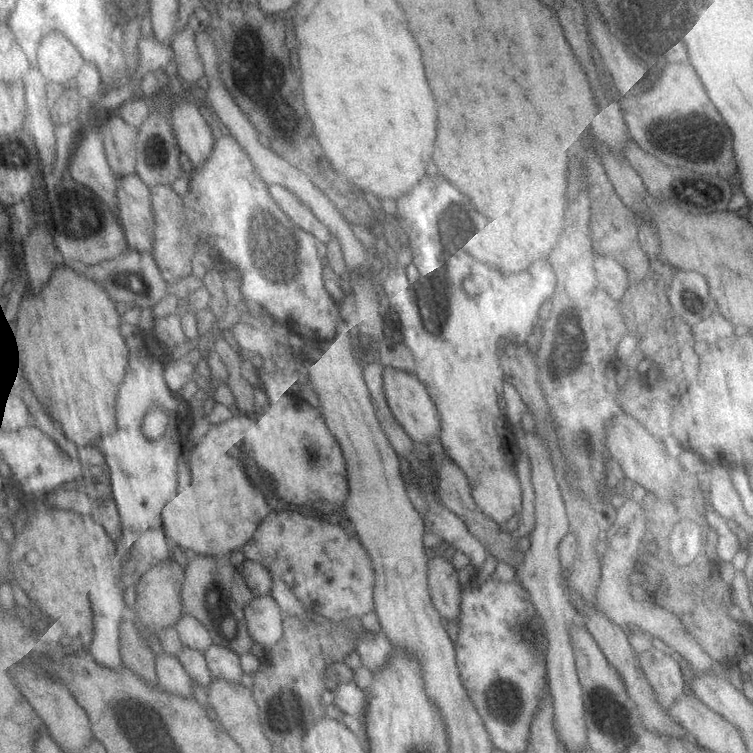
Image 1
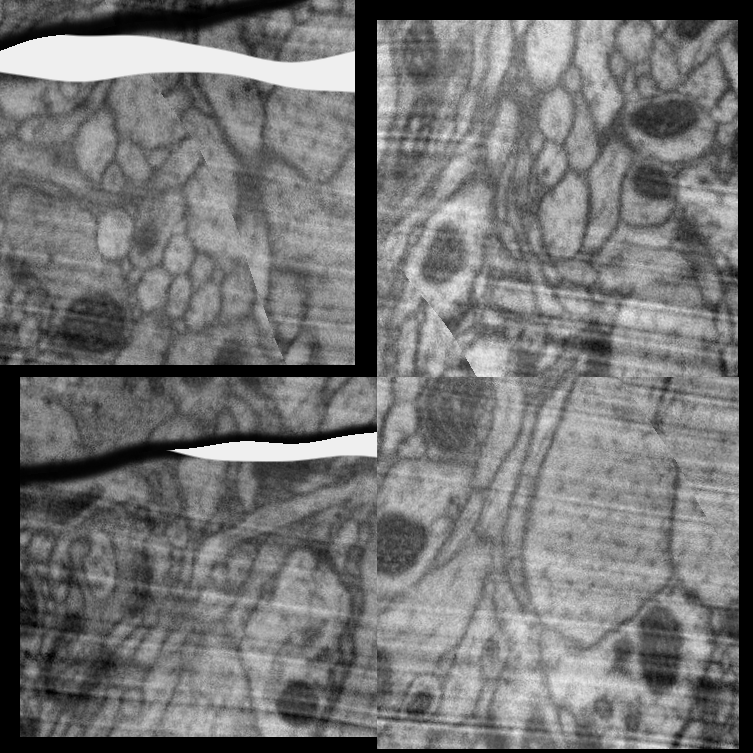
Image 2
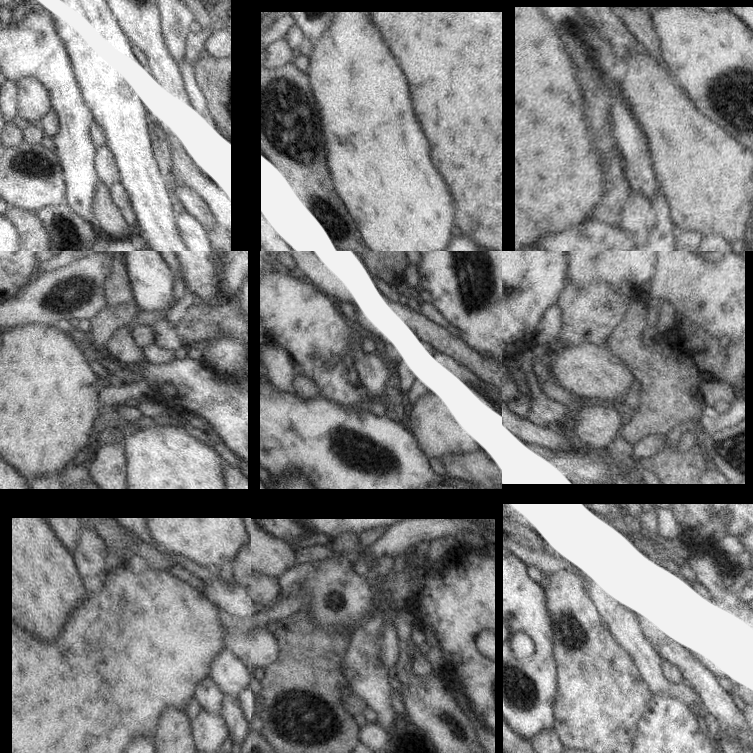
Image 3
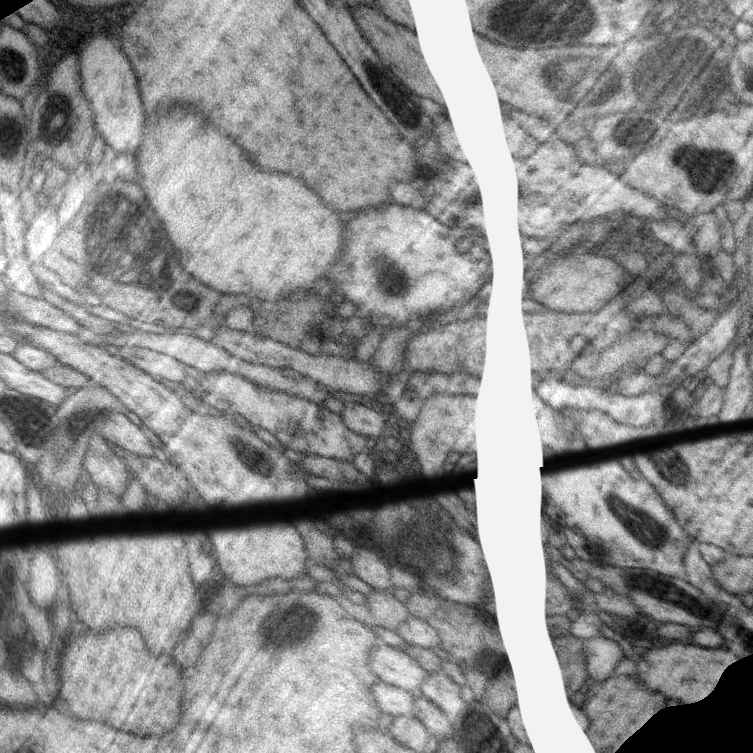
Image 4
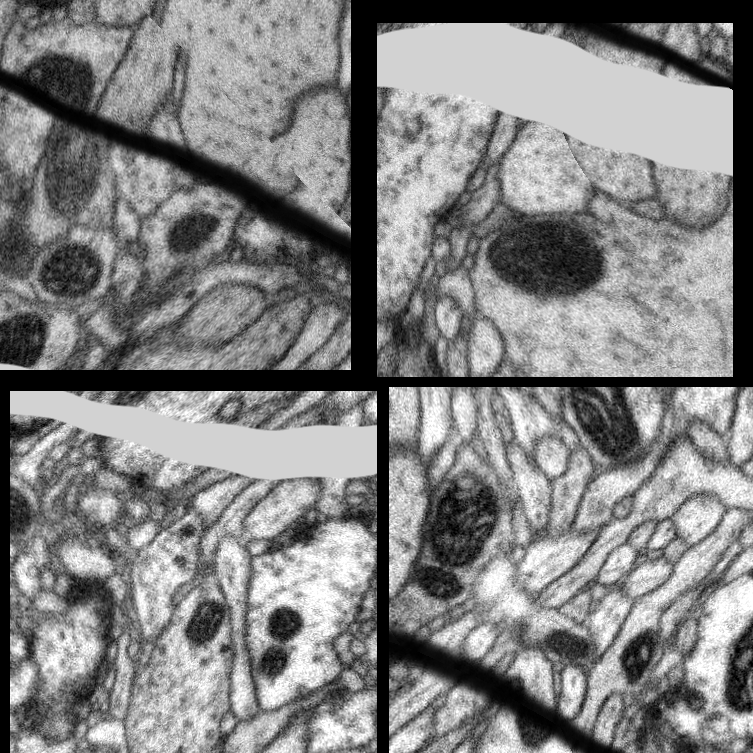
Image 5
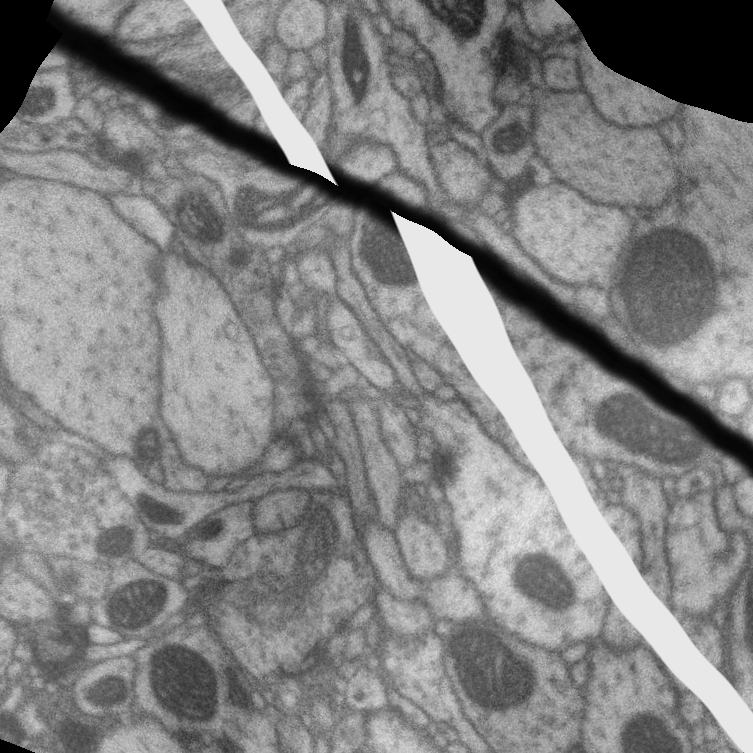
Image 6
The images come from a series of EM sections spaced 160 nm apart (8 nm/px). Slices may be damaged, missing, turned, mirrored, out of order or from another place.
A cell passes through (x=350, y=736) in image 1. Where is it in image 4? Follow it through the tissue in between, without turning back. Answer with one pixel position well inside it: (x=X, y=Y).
(x=710, y=683)

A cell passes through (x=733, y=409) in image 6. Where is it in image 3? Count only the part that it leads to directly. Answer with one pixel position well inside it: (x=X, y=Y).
(x=232, y=676)

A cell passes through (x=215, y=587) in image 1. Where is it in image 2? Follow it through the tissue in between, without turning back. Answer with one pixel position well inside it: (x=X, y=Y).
(x=158, y=214)

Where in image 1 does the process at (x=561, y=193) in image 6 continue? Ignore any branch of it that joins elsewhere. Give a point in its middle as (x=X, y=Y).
(x=209, y=504)

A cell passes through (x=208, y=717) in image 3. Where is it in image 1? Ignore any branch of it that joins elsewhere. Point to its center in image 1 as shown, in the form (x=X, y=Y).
(x=169, y=672)

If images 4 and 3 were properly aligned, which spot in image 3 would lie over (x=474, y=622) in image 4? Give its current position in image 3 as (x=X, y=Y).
(x=323, y=681)

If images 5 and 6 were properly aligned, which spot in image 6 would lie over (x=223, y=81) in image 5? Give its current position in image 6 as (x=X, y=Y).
(x=88, y=338)

